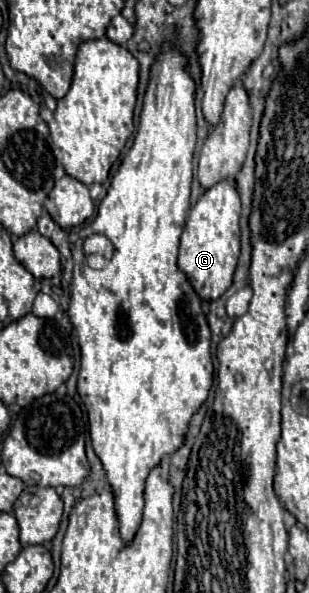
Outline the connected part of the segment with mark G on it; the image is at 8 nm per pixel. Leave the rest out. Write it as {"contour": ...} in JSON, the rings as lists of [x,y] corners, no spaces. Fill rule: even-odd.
{"contour":[[[225,178],[215,186],[203,190],[197,204],[191,206],[185,230],[181,234],[179,268],[189,276],[201,298],[213,300],[217,298],[217,294],[223,294],[233,282],[241,240],[239,218],[241,218],[241,200],[235,180],[231,178]]]}

